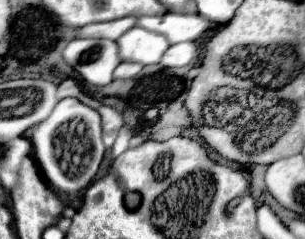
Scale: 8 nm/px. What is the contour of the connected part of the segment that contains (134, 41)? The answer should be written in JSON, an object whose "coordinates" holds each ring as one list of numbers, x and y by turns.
{"coordinates":[[137,24,133,29,125,31,115,43,119,47,121,61,133,61,133,63,141,63,141,65,157,63,169,47,169,43,163,35,141,29]]}

